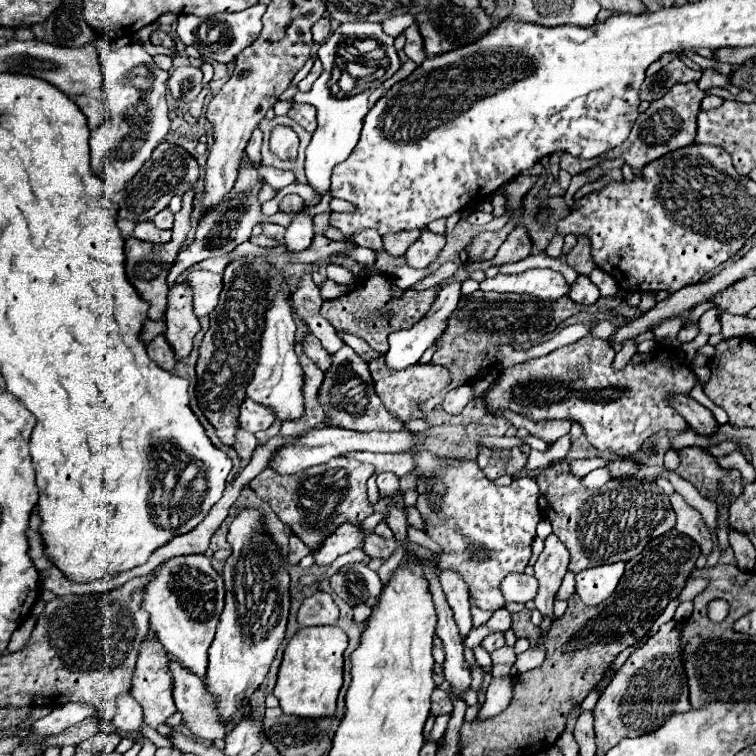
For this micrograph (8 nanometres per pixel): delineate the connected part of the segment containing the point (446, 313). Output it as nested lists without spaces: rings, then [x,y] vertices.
[[[456,281],[446,283],[446,287],[438,293],[436,301],[432,303],[432,309],[428,311],[426,317],[422,317],[422,321],[418,321],[414,327],[410,327],[410,329],[406,329],[406,331],[396,331],[396,333],[389,335],[386,365],[388,365],[390,369],[406,369],[406,367],[418,363],[420,357],[422,357],[422,353],[424,353],[424,351],[444,333],[444,329],[448,327],[448,317],[450,317],[452,311],[456,309],[458,301],[460,301],[460,283],[456,283]]]

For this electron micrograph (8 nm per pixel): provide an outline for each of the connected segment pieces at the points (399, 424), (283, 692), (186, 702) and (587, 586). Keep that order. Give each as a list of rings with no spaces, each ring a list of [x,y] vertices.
[[[344,345],[336,355],[332,355],[332,367],[324,377],[324,383],[320,387],[318,399],[322,401],[322,407],[330,415],[330,423],[334,427],[352,429],[360,433],[368,431],[406,431],[404,421],[400,421],[394,413],[390,413],[380,397],[374,391],[374,381],[370,377],[368,365],[362,361],[362,357],[348,345]]]
[[[338,625],[304,627],[294,633],[284,649],[284,659],[278,669],[274,695],[280,699],[280,709],[286,715],[326,717],[336,713],[336,697],[344,681],[344,651],[348,637]]]
[[[170,657],[170,671],[174,675],[174,701],[182,713],[182,723],[200,739],[216,741],[226,737],[226,725],[212,705],[212,697],[204,693],[204,683],[180,667]]]
[[[622,561],[614,565],[584,569],[576,575],[576,593],[586,605],[598,605],[614,593],[622,573],[624,573]]]

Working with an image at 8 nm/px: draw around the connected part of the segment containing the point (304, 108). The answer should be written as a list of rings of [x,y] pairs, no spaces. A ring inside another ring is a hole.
[[[292,105],[288,117],[296,119],[296,123],[302,125],[308,133],[316,129],[316,109],[312,109],[312,105]]]

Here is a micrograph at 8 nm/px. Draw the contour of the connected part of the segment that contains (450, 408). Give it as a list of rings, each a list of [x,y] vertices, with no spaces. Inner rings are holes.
[[[460,385],[460,387],[446,393],[446,397],[442,401],[442,409],[450,415],[458,415],[458,413],[462,413],[462,409],[470,401],[472,401],[472,387],[470,385]]]

